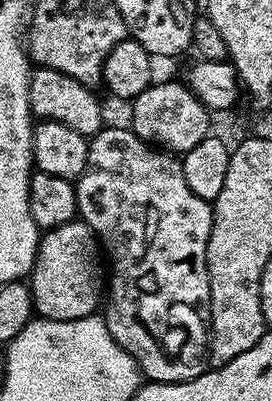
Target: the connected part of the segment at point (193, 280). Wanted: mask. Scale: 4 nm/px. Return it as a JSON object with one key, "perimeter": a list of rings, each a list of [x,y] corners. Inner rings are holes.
{"perimeter":[[[102,127],[89,141],[87,168],[83,175],[77,178],[77,211],[80,220],[91,227],[107,258],[107,265],[111,272],[107,277],[107,304],[103,309],[103,316],[111,335],[137,361],[142,374],[150,382],[154,381],[190,381],[207,369],[207,346],[209,344],[209,276],[207,275],[207,243],[213,226],[213,206],[210,202],[199,199],[191,187],[187,187],[187,179],[183,179],[183,167],[176,156],[162,151],[152,145],[146,145],[133,134],[132,128],[109,129]]]}

